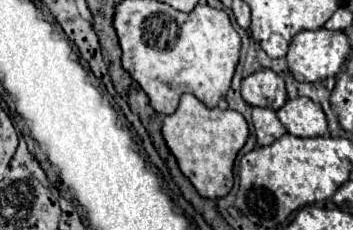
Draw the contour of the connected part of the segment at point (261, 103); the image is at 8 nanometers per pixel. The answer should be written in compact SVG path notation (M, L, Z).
M270 69L256 71L242 79L242 99L252 107L268 107L272 111L278 111L288 95L284 81Z

